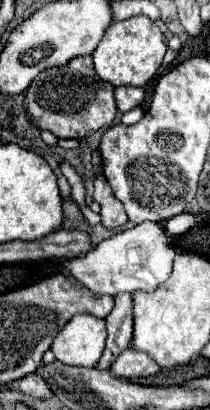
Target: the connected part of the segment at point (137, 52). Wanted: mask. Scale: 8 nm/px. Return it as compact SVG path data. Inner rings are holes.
M134 16L122 22L112 22L92 58L96 74L112 86L145 87L157 75L164 54L166 44L158 26L146 16Z

